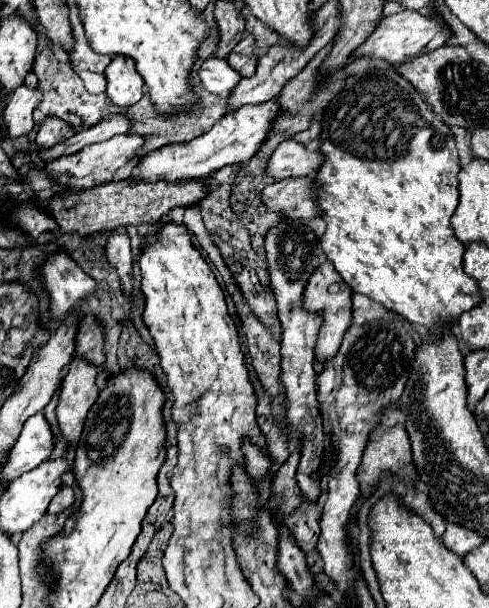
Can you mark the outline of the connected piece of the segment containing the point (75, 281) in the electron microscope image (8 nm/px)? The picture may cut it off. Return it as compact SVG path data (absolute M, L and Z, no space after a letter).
M66 253L52 255L40 269L40 279L50 293L54 317L70 311L84 295L94 293L96 281L90 279Z

